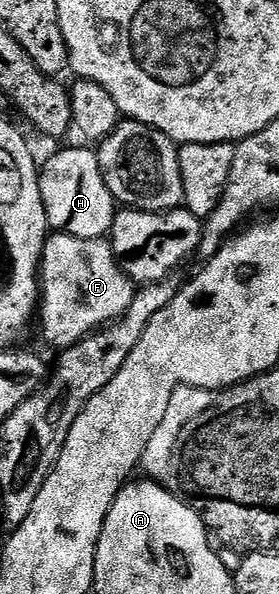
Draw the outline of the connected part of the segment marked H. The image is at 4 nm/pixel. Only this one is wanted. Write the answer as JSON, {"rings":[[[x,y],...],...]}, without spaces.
{"rings":[[[61,150],[50,156],[39,170],[41,199],[54,231],[76,238],[104,239],[112,231],[115,203],[103,180],[96,153],[89,150]]]}

